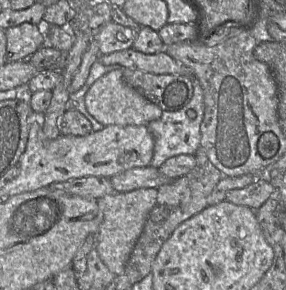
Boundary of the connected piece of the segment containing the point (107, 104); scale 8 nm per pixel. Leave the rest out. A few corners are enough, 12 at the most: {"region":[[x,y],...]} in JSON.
{"region":[[121,69],[94,82],[87,111],[103,126],[147,125],[163,110]]}

